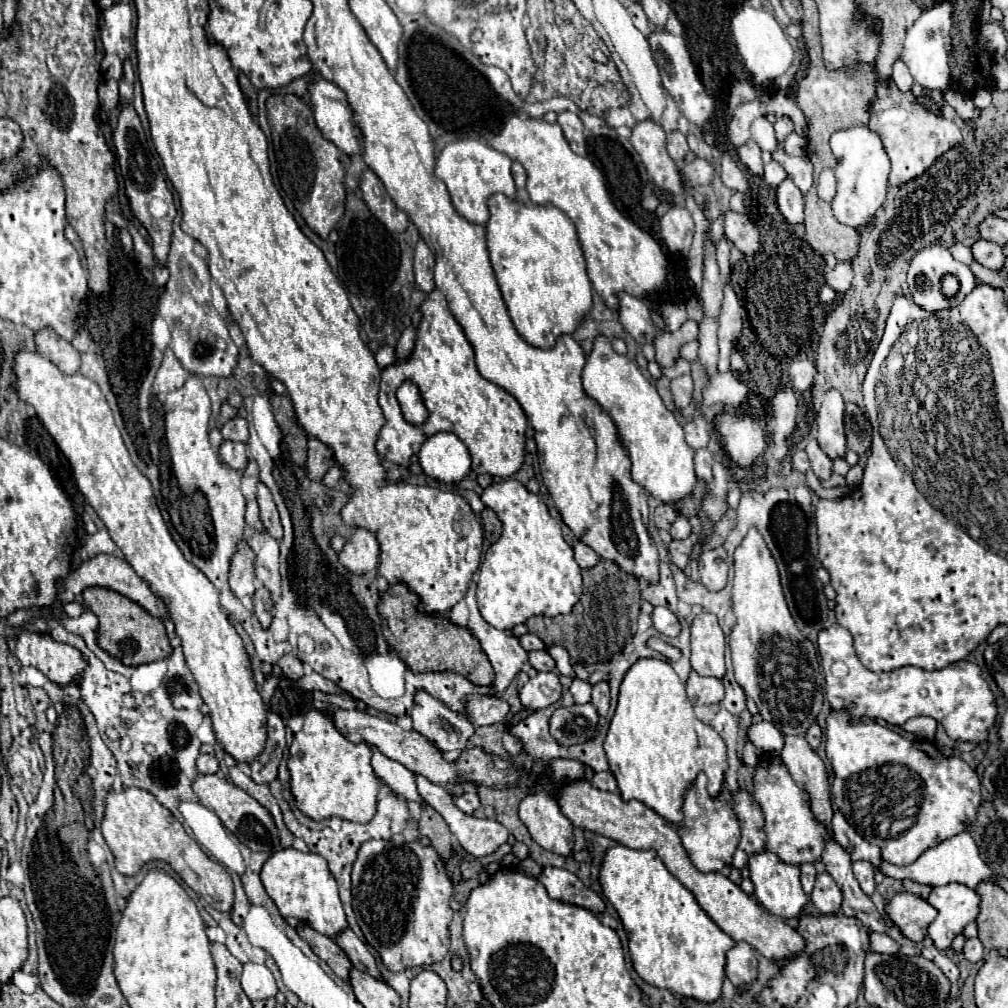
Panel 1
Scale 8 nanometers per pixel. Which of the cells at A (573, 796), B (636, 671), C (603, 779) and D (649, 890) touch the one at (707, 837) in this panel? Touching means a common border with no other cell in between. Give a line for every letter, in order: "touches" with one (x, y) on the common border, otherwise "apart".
A: touches (688, 854)
B: touches (706, 791)
C: apart
D: apart

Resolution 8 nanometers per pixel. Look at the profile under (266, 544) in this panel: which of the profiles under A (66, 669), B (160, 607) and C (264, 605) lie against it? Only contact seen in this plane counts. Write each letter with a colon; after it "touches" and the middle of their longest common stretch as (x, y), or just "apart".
A: apart
B: apart
C: touches (269, 593)

